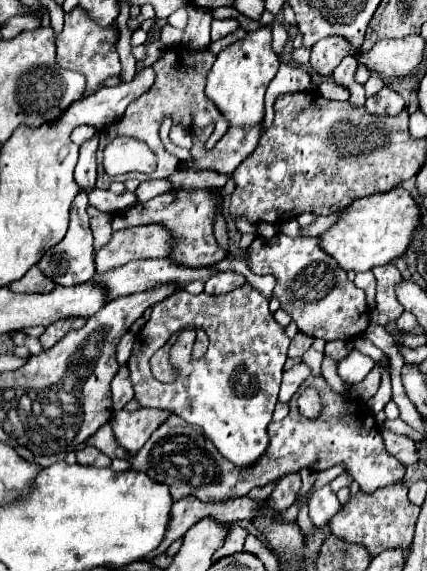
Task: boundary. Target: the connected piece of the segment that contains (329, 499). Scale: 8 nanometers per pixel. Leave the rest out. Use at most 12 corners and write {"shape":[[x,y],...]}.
{"shape":[[325,485],[309,501],[309,517],[323,529],[343,505]]}

